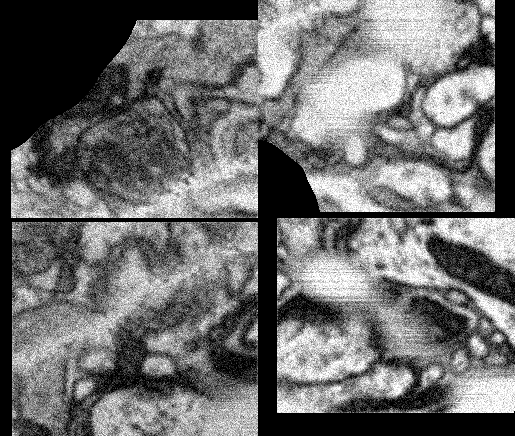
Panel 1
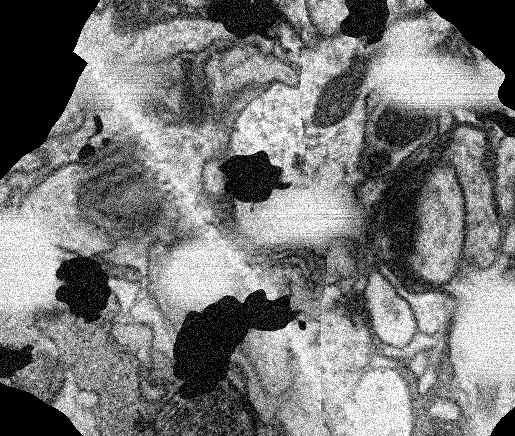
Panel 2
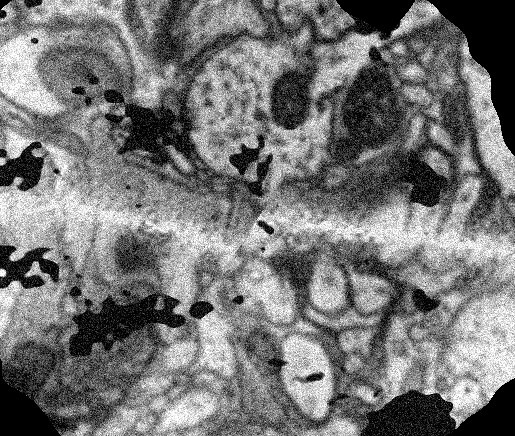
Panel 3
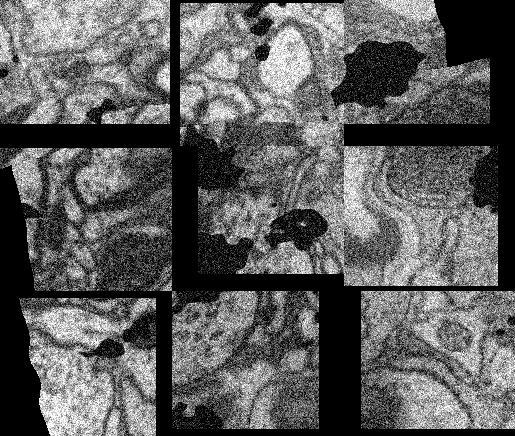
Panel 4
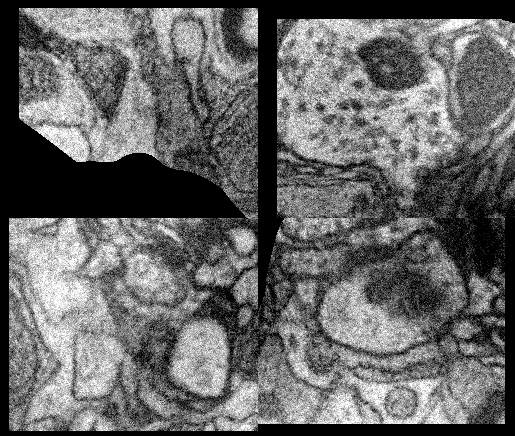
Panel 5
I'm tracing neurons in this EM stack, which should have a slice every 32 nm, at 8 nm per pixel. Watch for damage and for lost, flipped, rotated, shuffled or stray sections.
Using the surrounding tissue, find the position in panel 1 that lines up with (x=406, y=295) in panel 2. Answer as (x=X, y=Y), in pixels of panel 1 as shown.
(x=476, y=115)

